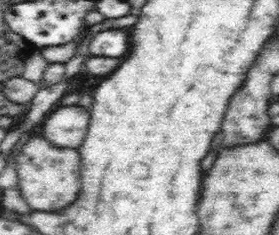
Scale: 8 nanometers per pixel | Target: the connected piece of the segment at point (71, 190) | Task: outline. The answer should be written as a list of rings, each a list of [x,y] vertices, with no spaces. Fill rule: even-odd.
[[[43,135],[28,138],[16,161],[17,188],[32,210],[54,213],[68,207],[81,190],[81,157],[70,147],[56,147]]]

